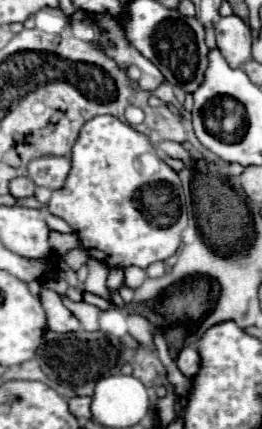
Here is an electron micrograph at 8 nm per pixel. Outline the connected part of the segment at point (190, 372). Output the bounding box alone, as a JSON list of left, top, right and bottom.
[176,346,202,378]

